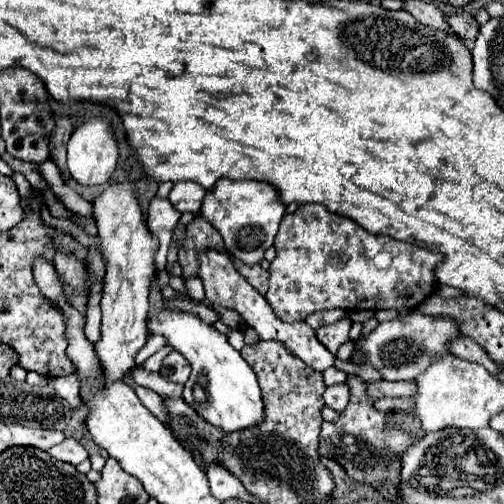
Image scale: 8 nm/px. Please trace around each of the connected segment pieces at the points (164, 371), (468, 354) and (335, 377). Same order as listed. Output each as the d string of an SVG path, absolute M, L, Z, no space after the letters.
M172 351L164 359L160 375L168 381L174 381L174 383L186 383L190 377L190 371L192 371L192 367L186 361L186 357L182 357L182 353L178 353L178 351Z
M468 337L456 339L456 341L450 345L450 351L452 351L456 357L460 357L460 359L466 359L466 361L472 361L472 363L478 363L478 365L486 367L490 373L492 373L494 367L498 367L498 365L488 357L488 353L486 353L484 349L480 349L480 345L476 345L476 343L474 343L472 339L468 339Z
M330 367L330 369L326 369L324 373L324 383L330 387L330 385L338 385L338 383L344 383L346 381L346 373L344 371L340 371L340 369L336 369L336 367Z

